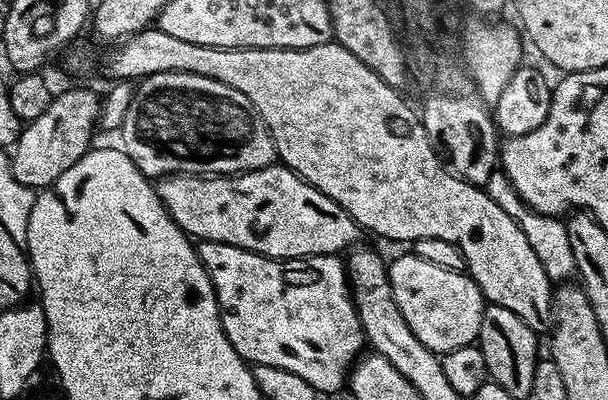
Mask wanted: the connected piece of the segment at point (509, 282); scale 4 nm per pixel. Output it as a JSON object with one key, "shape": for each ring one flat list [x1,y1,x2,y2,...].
{"shape":[[150,26,106,48,109,49,105,52,105,72,109,76,114,76,112,79,117,82,137,82,151,74,182,72,183,74,199,74,203,78,215,78,215,82,223,82,223,86,231,86,239,90,239,94,249,99,251,106,261,115,263,123,268,126,271,138,277,147,280,163,296,172,302,180,315,186,323,194,327,194,327,198,334,200,340,208,347,210,347,214,351,214,358,228,366,233,374,232,377,236,386,236,389,240,412,242,423,238,443,238,443,242,451,242,463,254,468,275,473,277,474,282,479,286,481,295,489,304,498,304,503,306,503,310,511,310,511,314,519,314,519,318,523,318,523,322,527,322,527,326,531,326,531,330,535,333,544,334,552,329,555,323,553,307,555,288,549,275,543,270,539,258,535,258,535,250,531,250,531,242,527,242,527,234,519,230,511,214,499,210,499,206,491,202,484,187,468,184,466,180,453,175,433,149,433,143,429,140,429,131,421,125,420,115,414,109,412,112,401,101,402,93,398,89,387,86,387,82,383,82,375,73,367,70,367,66,363,66,363,62,359,62,359,58,355,58,355,54,351,54,351,50,347,50,342,44,330,42,310,48,216,48,215,46,195,46,195,42,182,42,179,38,171,34,163,34,163,30]]}

